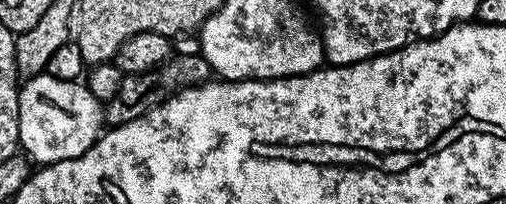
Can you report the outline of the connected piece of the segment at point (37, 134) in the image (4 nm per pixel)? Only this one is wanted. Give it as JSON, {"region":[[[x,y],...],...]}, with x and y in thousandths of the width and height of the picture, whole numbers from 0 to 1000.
{"region":[[[87,353],[51,387],[38,426],[38,706],[63,799],[103,814],[109,794],[160,765],[196,681],[206,618],[206,525],[162,397],[113,392],[113,373]]]}

